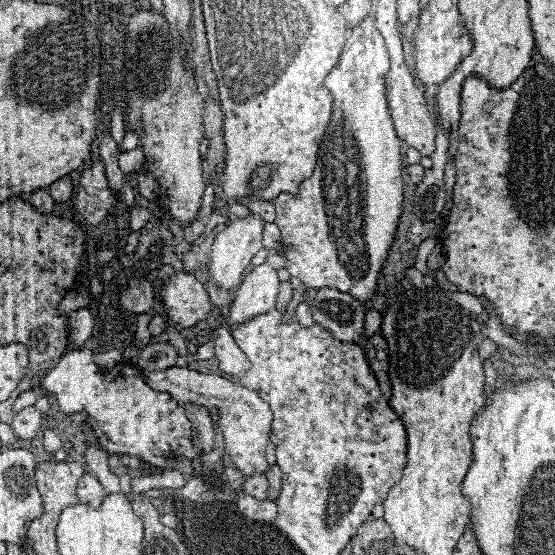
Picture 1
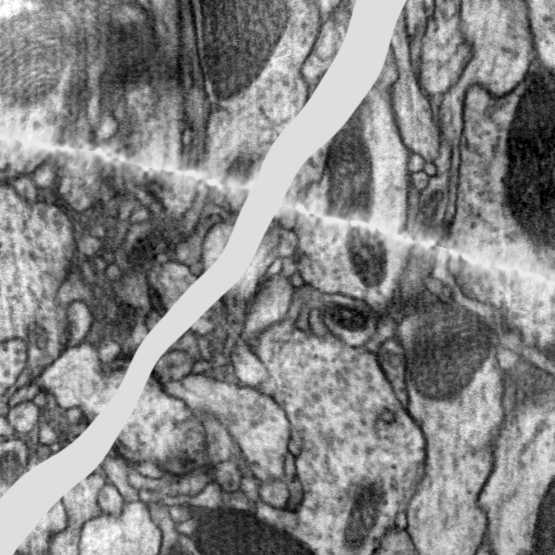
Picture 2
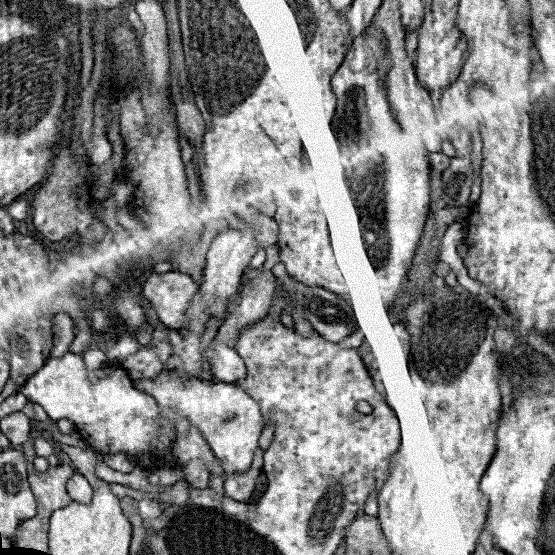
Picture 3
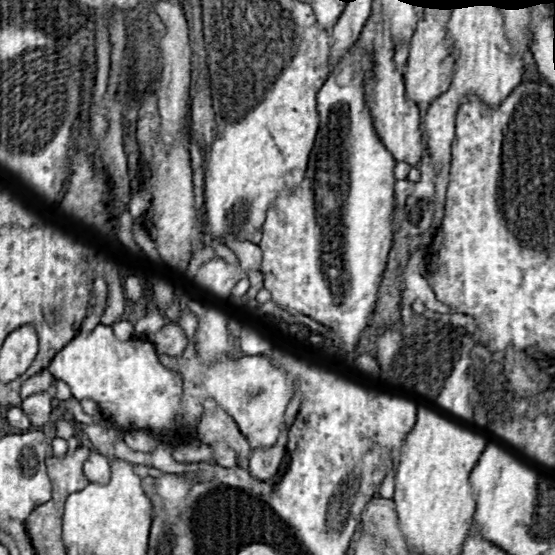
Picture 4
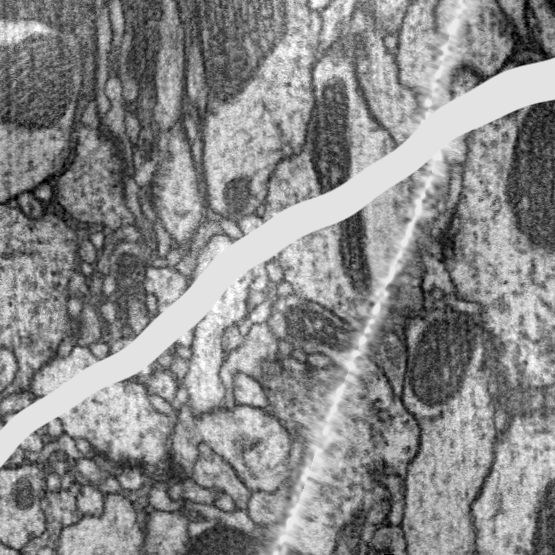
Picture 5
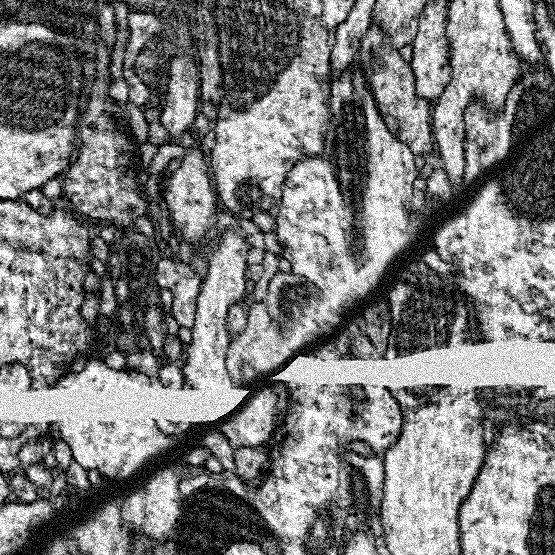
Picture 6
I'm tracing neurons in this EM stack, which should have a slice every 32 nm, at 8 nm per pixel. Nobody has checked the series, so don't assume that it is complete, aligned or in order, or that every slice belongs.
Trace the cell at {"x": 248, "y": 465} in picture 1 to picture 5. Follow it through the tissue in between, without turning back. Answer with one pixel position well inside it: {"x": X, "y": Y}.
{"x": 255, "y": 444}

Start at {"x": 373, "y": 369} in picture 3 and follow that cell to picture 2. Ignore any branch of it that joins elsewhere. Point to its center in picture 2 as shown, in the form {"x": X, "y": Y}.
{"x": 391, "y": 357}

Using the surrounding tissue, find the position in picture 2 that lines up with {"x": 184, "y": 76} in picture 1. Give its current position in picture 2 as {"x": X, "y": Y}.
{"x": 169, "y": 69}

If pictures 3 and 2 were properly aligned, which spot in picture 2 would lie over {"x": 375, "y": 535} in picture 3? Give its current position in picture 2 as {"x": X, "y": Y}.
{"x": 404, "y": 545}

